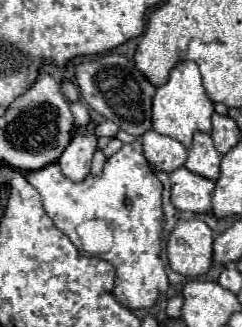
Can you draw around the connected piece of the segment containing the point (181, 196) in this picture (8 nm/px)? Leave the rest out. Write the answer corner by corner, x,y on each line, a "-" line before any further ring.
177,168
171,176
171,202
181,212
203,214
211,210
211,196
215,182
199,174
189,172
187,168

